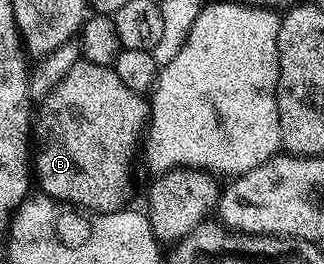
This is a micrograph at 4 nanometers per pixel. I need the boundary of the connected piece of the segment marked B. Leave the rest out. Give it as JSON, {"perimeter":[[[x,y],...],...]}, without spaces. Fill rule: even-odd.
{"perimeter":[[[83,58],[78,59],[76,64],[70,66],[65,77],[62,78],[52,89],[41,99],[40,113],[34,116],[34,180],[40,183],[39,191],[43,195],[51,196],[52,199],[60,201],[61,204],[71,204],[77,209],[89,214],[103,214],[105,212],[119,212],[125,207],[128,200],[128,175],[132,172],[132,155],[137,154],[136,143],[141,143],[146,132],[146,125],[149,123],[149,101],[141,93],[130,90],[130,86],[122,83],[118,78],[115,67],[107,64],[95,64]]]}

